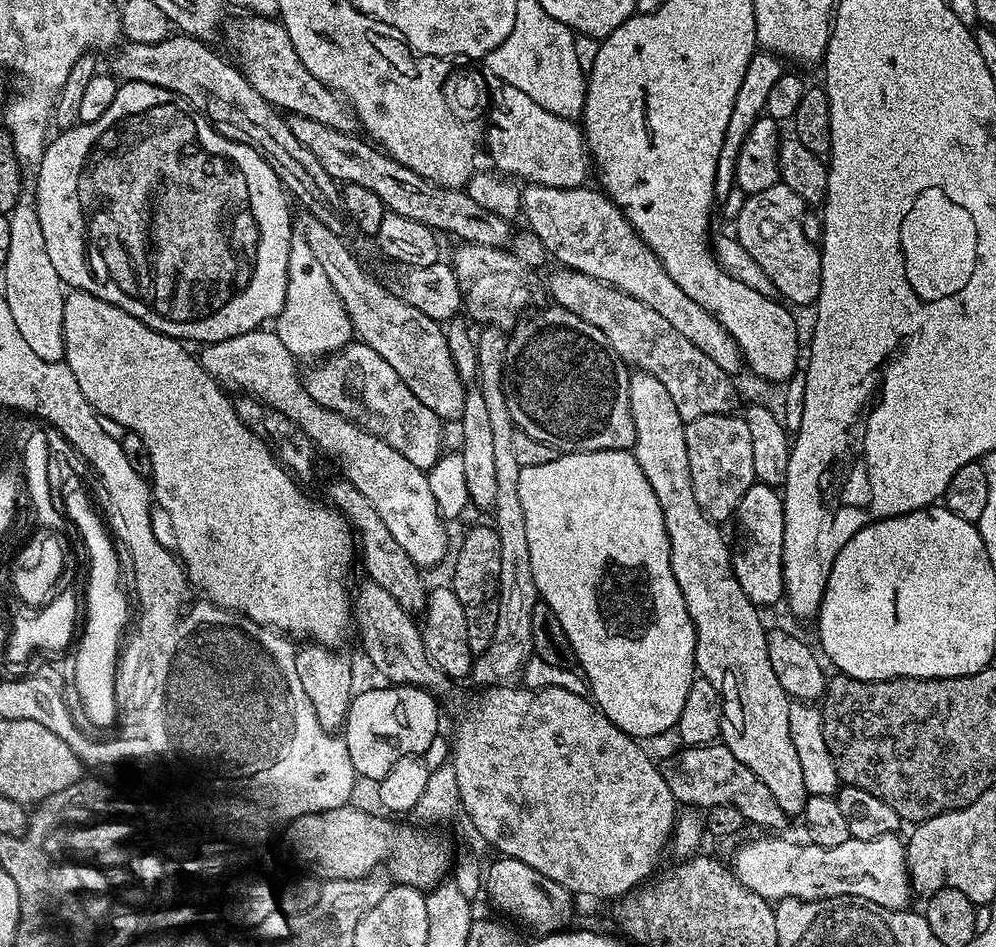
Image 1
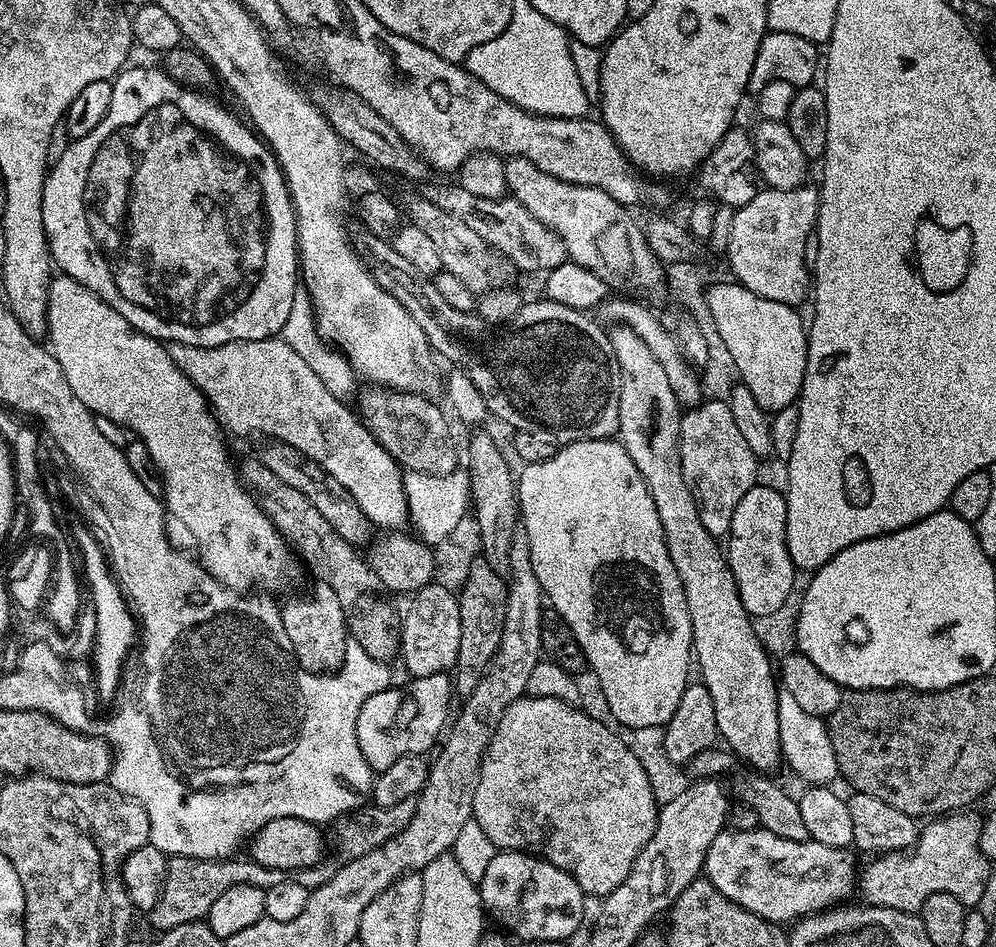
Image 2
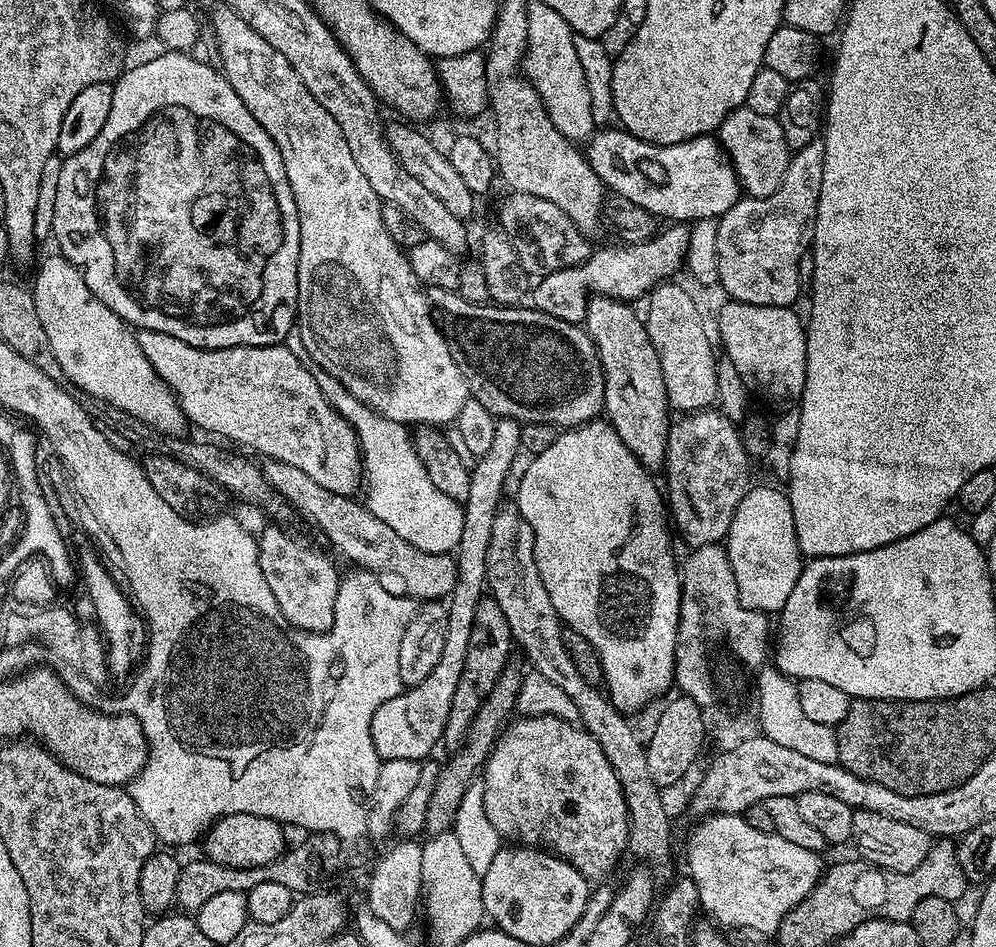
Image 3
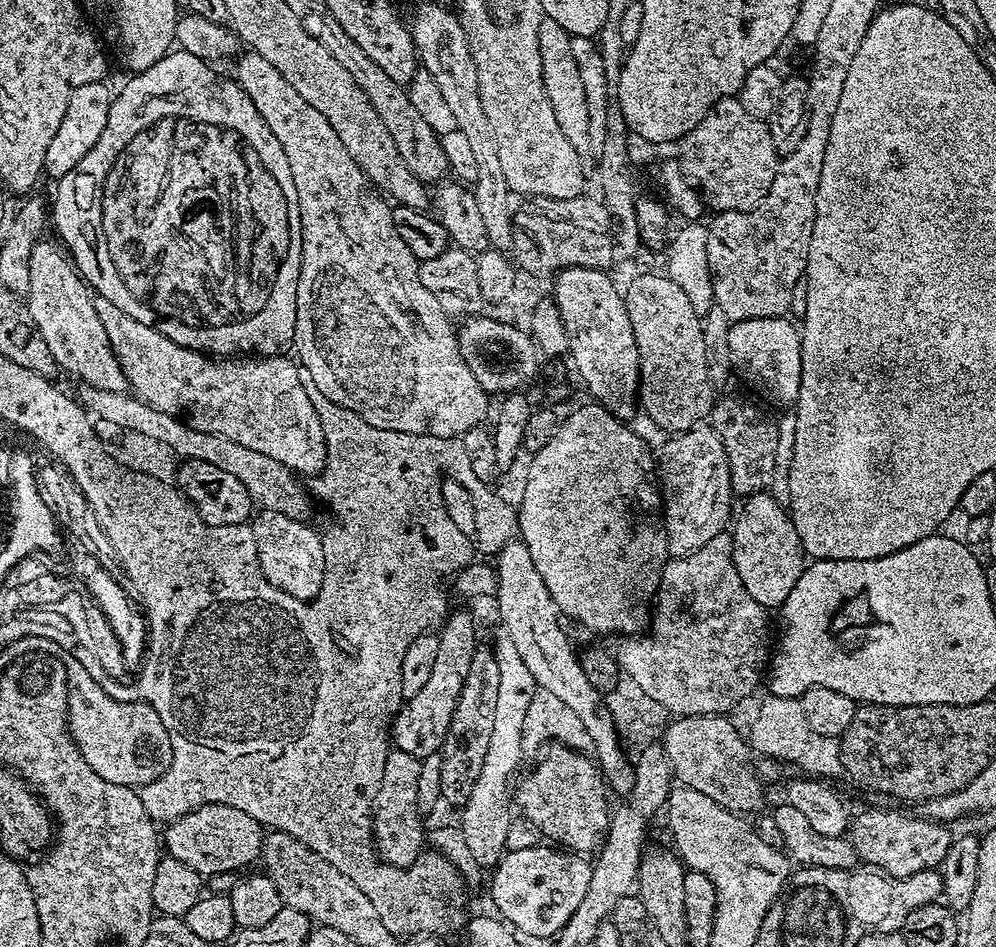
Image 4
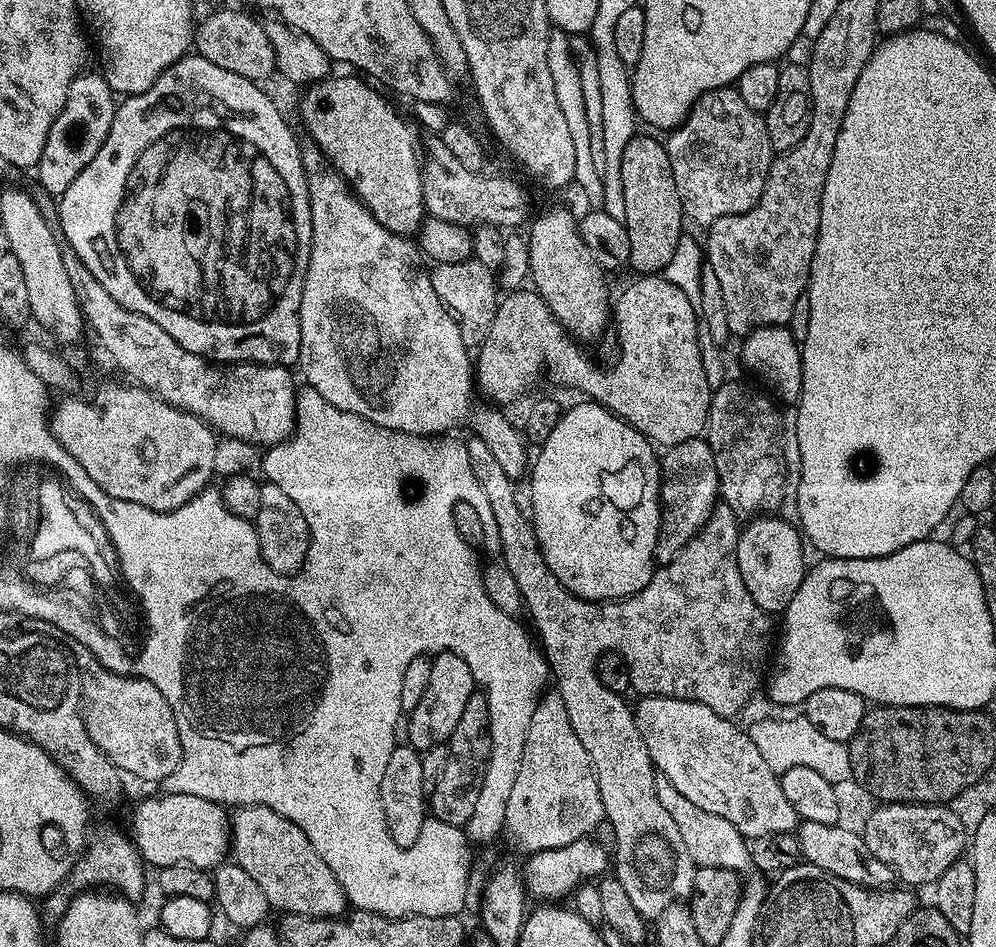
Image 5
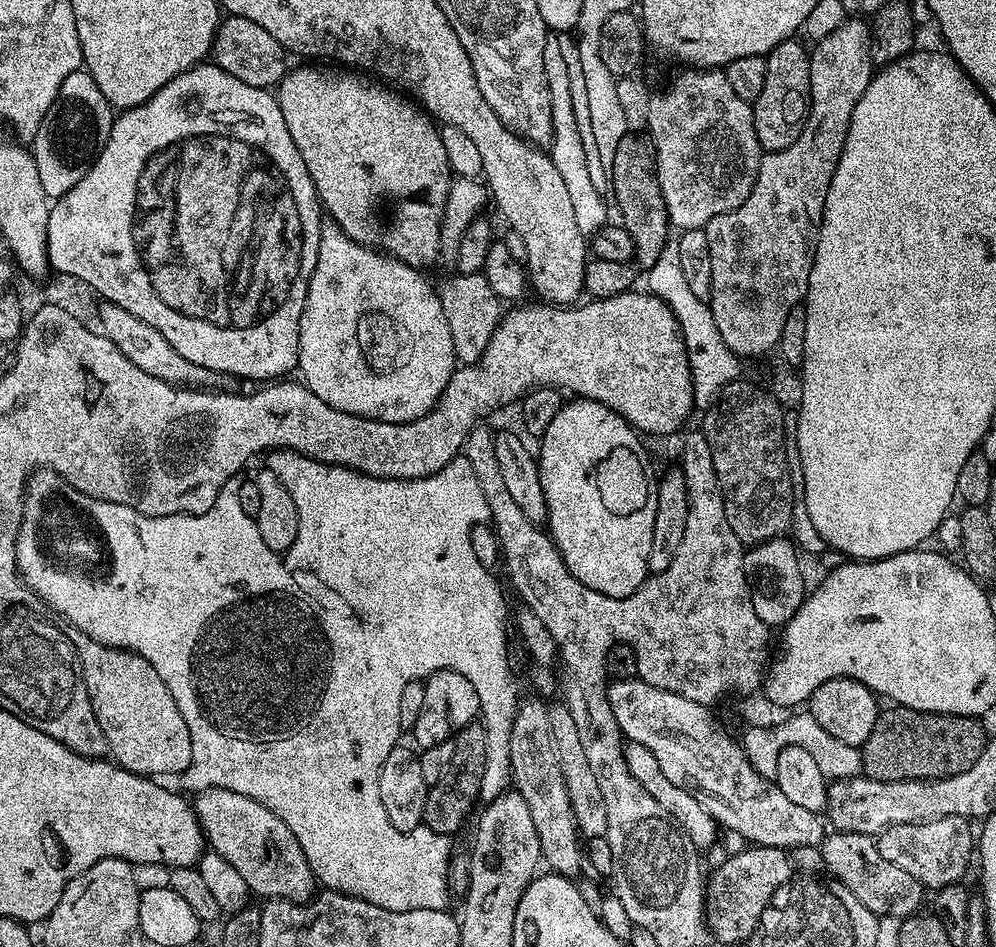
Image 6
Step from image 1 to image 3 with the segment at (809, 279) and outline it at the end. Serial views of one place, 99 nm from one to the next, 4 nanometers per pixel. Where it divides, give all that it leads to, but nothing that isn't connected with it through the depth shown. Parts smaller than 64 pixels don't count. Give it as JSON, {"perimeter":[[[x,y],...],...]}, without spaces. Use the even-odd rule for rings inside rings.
{"perimeter":[[[817,138],[810,142],[810,146],[802,146],[791,153],[788,161],[788,169],[774,194],[769,196],[753,196],[751,198],[742,198],[726,214],[720,217],[718,221],[718,274],[720,275],[718,283],[725,288],[729,297],[738,302],[746,302],[750,306],[778,306],[786,308],[795,305],[795,300],[802,296],[798,282],[798,262],[801,261],[802,254],[809,251],[812,242],[812,231],[816,225],[816,211],[818,210],[818,194],[822,190],[822,162],[824,161],[824,141]]]}

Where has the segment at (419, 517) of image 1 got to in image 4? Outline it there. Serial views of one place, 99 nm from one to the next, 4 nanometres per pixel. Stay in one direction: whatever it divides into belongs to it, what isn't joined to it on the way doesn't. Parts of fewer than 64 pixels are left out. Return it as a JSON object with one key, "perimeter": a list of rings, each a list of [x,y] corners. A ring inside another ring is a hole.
{"perimeter":[[[93,295],[92,305],[94,310],[98,310],[98,318],[102,318],[106,338],[110,338],[110,346],[124,370],[124,376],[128,379],[128,388],[134,393],[135,399],[143,400],[145,404],[154,406],[171,416],[179,416],[194,430],[202,430],[206,434],[218,434],[222,438],[231,438],[234,442],[239,442],[241,446],[246,446],[250,450],[258,450],[258,454],[266,454],[268,457],[274,458],[274,462],[282,462],[282,466],[286,466],[291,472],[295,472],[301,477],[311,478],[322,471],[328,457],[328,447],[322,430],[322,422],[318,418],[318,410],[314,410],[314,402],[310,402],[310,388],[302,375],[301,369],[293,361],[292,365],[287,360],[289,358],[287,355],[257,356],[255,354],[240,354],[235,358],[217,358],[211,354],[195,352],[195,350],[186,346],[178,346],[178,342],[166,338],[166,334],[162,334],[150,326],[142,326],[142,322],[130,318],[130,314],[122,314],[122,310],[118,310],[118,306],[114,306],[114,302],[106,302],[106,298]]]}

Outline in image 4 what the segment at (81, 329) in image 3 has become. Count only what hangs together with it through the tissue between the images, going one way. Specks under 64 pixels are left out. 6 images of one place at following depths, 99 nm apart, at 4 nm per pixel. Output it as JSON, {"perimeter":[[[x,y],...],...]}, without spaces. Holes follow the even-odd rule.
{"perimeter":[[[48,238],[34,246],[30,256],[30,288],[26,295],[29,314],[65,373],[77,376],[77,381],[98,390],[123,392],[128,388],[128,379],[110,346],[110,338],[106,338],[102,318],[98,318],[98,310],[94,310],[93,293],[71,259],[57,248]]]}

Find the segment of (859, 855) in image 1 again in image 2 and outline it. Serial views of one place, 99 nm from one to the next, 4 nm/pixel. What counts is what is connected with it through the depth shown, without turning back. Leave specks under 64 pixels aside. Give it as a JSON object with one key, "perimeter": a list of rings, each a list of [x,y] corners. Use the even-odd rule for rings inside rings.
{"perimeter":[[[725,830],[710,842],[703,875],[739,908],[784,926],[813,912],[823,912],[854,892],[858,868],[856,872],[852,854],[849,849],[822,846],[811,838],[791,840],[763,830]]]}

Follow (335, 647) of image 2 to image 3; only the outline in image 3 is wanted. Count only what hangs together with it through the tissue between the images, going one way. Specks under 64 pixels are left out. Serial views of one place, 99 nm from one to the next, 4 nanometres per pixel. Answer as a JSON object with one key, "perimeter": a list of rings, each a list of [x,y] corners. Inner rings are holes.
{"perimeter":[[[272,522],[258,532],[258,562],[262,566],[262,578],[266,578],[266,586],[270,586],[270,594],[274,594],[274,602],[282,610],[288,624],[301,628],[303,632],[327,632],[328,627],[334,622],[334,610],[338,607],[336,599],[340,589],[341,573],[336,572],[331,560],[319,552],[312,544],[299,540],[287,532],[287,527]]]}

